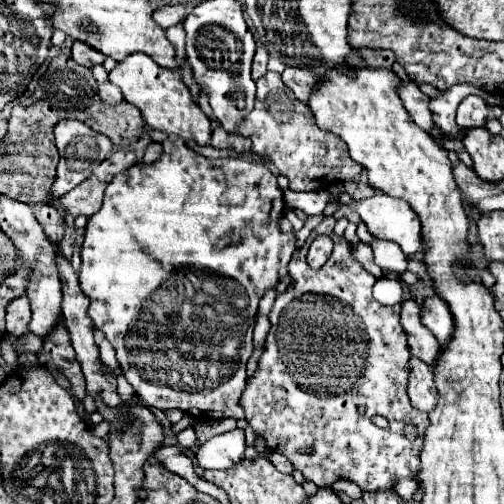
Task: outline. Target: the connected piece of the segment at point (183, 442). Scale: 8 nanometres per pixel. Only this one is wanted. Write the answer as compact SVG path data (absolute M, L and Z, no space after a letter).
M189 427L177 434L178 444L184 448L191 447L196 442L196 434L192 427Z

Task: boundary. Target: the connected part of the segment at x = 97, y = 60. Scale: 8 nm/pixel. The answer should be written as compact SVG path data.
M73 43L71 47L71 57L75 63L83 65L83 67L93 67L93 65L101 65L105 61L105 55L101 55L99 51L91 49L89 45L85 43Z

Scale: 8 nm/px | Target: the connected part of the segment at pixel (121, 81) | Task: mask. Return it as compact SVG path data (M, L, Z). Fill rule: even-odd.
M133 53L117 63L117 67L109 73L109 81L123 91L123 97L127 103L133 103L141 111L145 123L151 129L163 131L167 135L171 135L171 133L179 135L185 141L193 139L199 145L209 143L211 133L213 133L211 121L199 109L199 105L195 105L191 101L191 93L185 87L185 83L181 81L181 67L177 69L177 73L173 73L173 71L163 69L157 63L153 63L153 59L149 59L147 55Z

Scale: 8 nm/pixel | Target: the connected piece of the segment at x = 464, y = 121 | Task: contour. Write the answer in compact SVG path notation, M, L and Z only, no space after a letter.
M469 95L457 107L457 125L461 129L483 127L487 121L487 113L489 113L489 107L485 105L485 101L477 95Z

